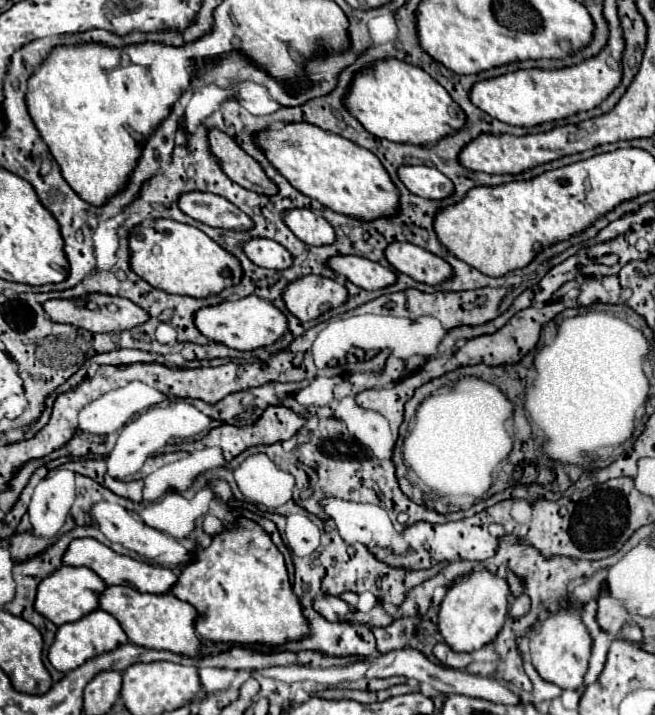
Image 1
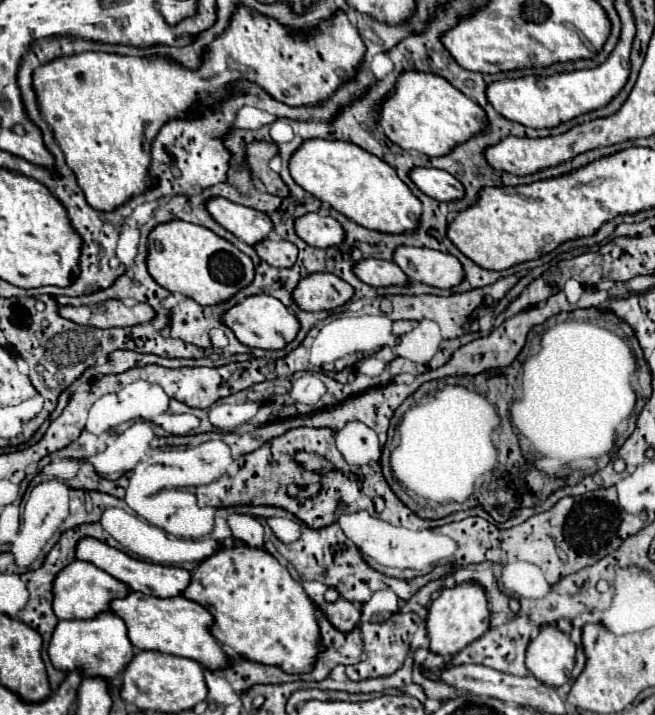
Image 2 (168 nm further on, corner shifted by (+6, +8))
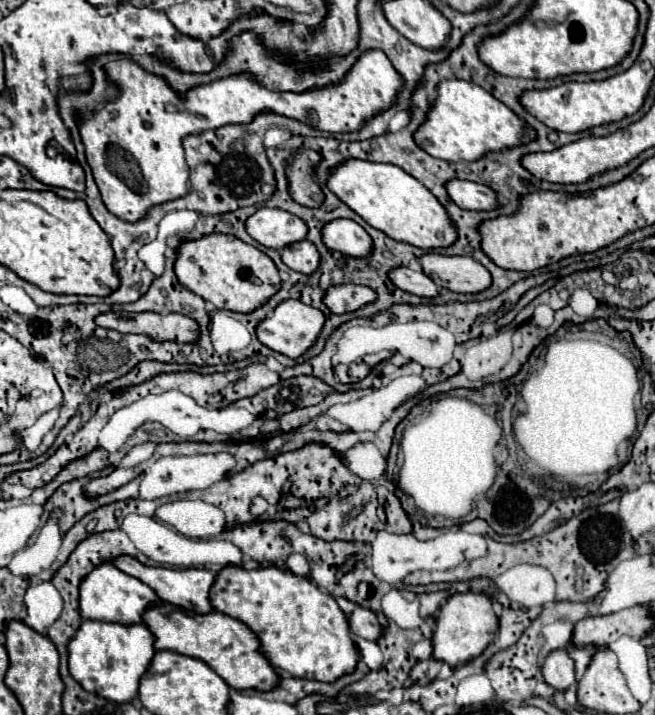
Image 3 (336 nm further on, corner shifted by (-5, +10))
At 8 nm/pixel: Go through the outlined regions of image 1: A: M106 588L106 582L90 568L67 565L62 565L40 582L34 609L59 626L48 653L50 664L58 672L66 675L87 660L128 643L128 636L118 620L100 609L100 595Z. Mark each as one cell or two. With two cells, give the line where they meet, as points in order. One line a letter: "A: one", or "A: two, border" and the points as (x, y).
A: two, border (99, 609), (95, 609), (75, 621), (68, 621), (59, 626)

